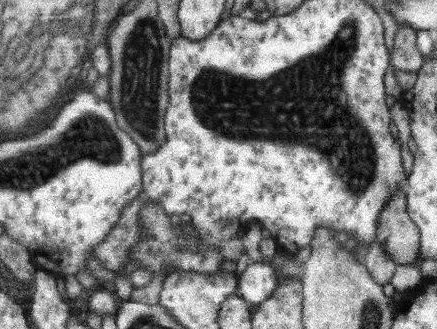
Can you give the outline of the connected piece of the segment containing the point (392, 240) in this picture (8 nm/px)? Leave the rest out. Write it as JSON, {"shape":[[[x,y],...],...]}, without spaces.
{"shape":[[[404,182],[387,199],[380,210],[374,242],[390,255],[396,265],[418,263],[418,228],[405,210]]]}

